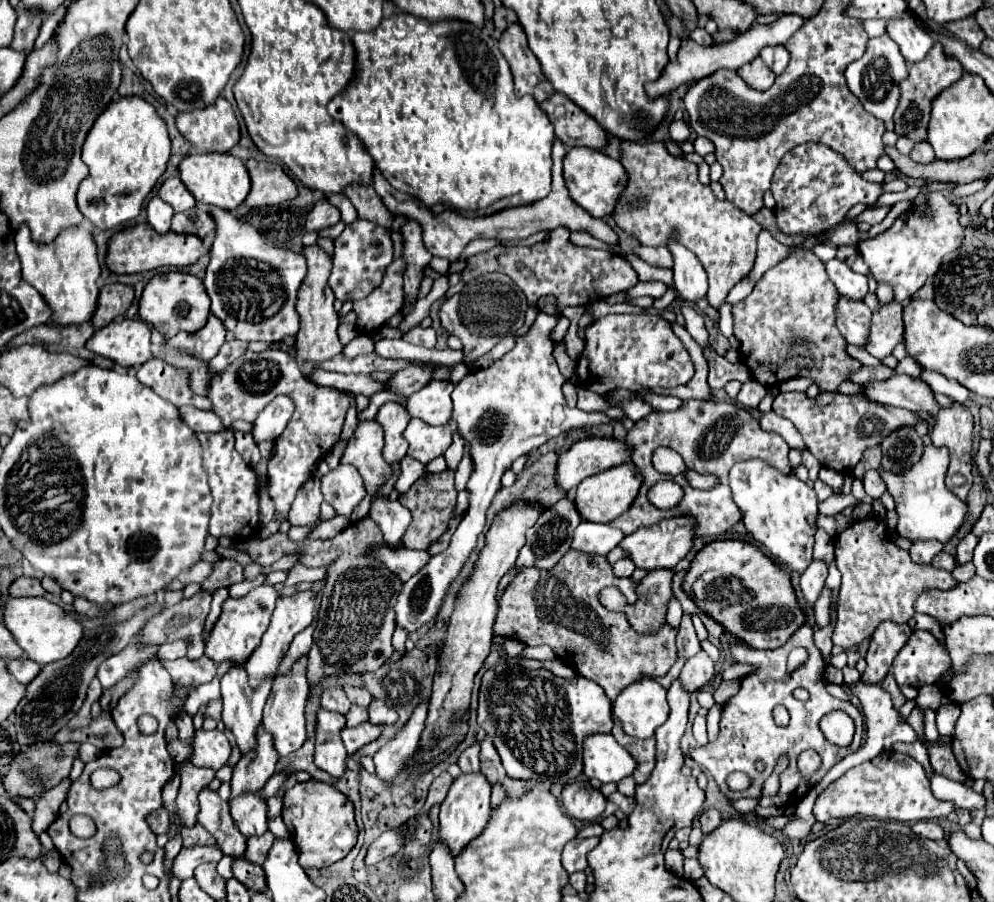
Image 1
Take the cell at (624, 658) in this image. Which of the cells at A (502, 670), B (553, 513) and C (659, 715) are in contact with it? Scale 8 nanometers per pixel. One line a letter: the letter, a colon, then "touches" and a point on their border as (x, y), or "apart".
A: touches (598, 684)
B: touches (545, 567)
C: touches (631, 684)

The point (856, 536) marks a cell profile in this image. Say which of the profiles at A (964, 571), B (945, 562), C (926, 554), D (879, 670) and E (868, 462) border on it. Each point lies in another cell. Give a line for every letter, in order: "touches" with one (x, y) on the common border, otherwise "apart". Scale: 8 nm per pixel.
A: touches (954, 578)
B: touches (940, 568)
C: touches (916, 562)
D: touches (883, 622)
E: apart

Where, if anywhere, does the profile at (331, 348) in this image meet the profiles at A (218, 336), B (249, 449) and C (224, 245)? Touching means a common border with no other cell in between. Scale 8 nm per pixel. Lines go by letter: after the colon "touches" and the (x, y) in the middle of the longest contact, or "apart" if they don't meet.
A: apart
B: apart
C: touches (297, 293)

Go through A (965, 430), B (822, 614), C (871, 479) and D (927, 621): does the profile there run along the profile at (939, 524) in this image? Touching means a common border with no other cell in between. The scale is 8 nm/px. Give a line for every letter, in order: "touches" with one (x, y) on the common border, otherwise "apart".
A: touches (946, 472)
B: apart
C: touches (881, 480)
D: apart

